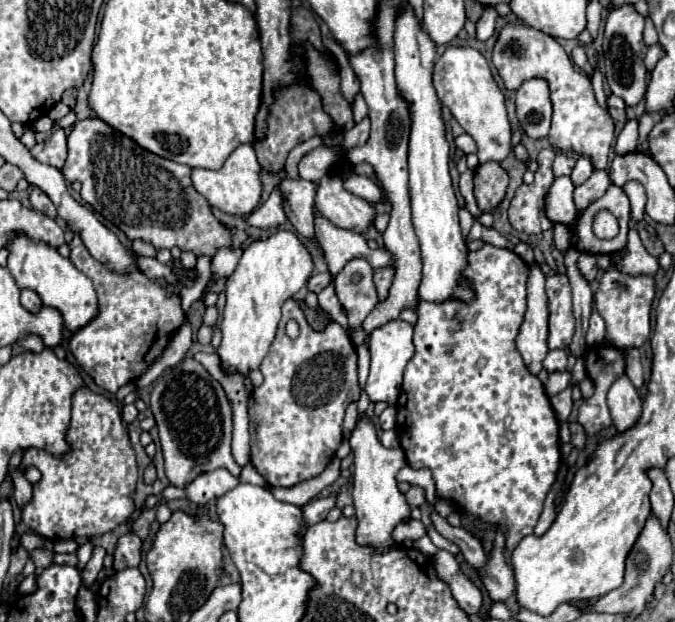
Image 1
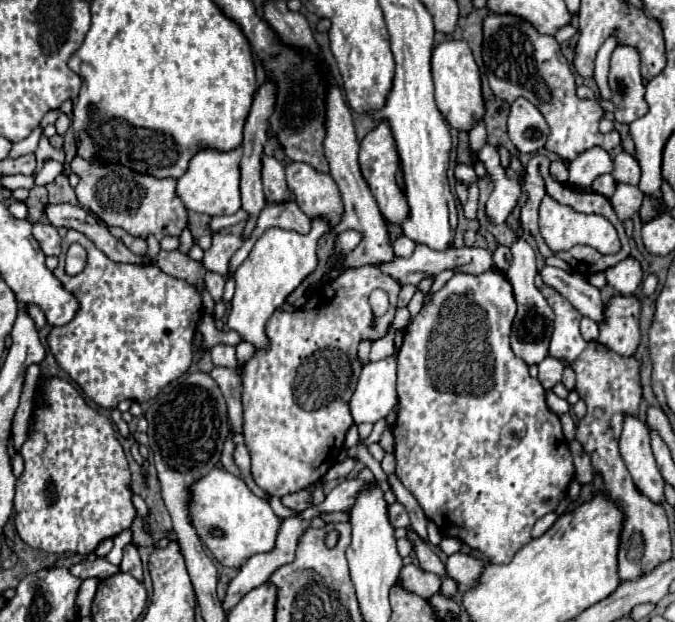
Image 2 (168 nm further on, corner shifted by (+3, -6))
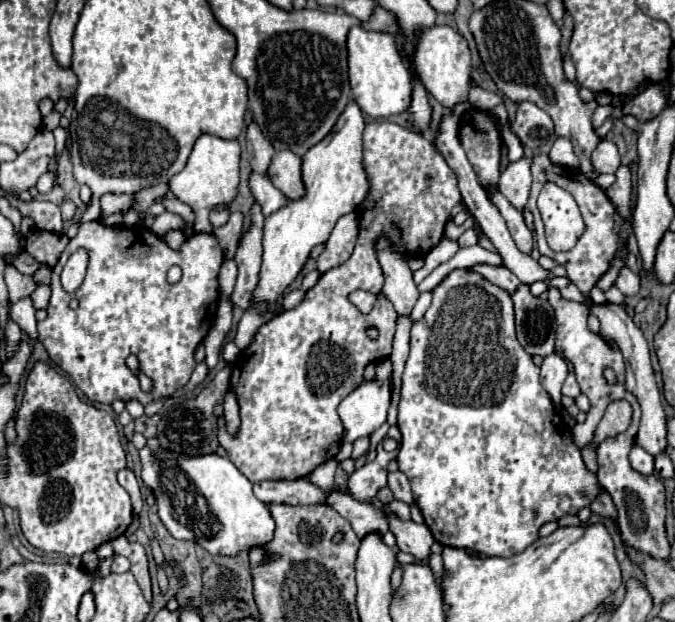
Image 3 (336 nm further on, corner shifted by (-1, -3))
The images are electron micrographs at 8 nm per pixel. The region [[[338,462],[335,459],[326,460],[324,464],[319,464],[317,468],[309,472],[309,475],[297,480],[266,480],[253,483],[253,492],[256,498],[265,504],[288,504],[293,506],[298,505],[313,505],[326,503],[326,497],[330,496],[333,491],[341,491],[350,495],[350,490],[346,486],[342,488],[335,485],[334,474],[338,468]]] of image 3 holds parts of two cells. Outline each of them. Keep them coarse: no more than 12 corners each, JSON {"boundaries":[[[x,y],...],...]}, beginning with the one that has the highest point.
{"boundaries":[[[326,460],[304,476],[321,489],[326,497],[333,491],[350,495],[346,486],[337,488],[334,474],[338,464]],[[304,478],[253,483],[265,504],[326,503],[323,491]]]}

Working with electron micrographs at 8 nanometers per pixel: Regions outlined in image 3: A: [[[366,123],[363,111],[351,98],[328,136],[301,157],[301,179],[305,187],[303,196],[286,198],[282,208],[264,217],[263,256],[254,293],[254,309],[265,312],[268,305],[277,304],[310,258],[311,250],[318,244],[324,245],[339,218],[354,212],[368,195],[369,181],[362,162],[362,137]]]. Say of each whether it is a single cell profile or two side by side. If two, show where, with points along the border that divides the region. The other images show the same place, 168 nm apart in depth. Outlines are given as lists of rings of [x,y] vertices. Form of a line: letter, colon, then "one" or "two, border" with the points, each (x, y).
A: one

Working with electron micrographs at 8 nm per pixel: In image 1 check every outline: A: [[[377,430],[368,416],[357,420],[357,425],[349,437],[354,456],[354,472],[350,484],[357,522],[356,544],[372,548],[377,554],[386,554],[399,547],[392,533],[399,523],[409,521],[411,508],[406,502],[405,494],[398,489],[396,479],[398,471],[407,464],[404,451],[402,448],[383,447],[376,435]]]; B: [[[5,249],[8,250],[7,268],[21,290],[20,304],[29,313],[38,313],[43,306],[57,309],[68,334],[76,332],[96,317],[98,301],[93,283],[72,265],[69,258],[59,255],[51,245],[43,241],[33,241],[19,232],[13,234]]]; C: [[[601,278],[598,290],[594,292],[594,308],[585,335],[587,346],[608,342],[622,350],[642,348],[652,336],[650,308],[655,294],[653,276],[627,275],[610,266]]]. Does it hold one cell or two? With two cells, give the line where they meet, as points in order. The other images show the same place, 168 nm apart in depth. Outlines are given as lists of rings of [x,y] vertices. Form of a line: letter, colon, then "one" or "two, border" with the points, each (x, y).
A: one
B: two, border (21, 290), (24, 288), (33, 290), (41, 300), (42, 306)
C: two, border (594, 306), (603, 320), (606, 341)

